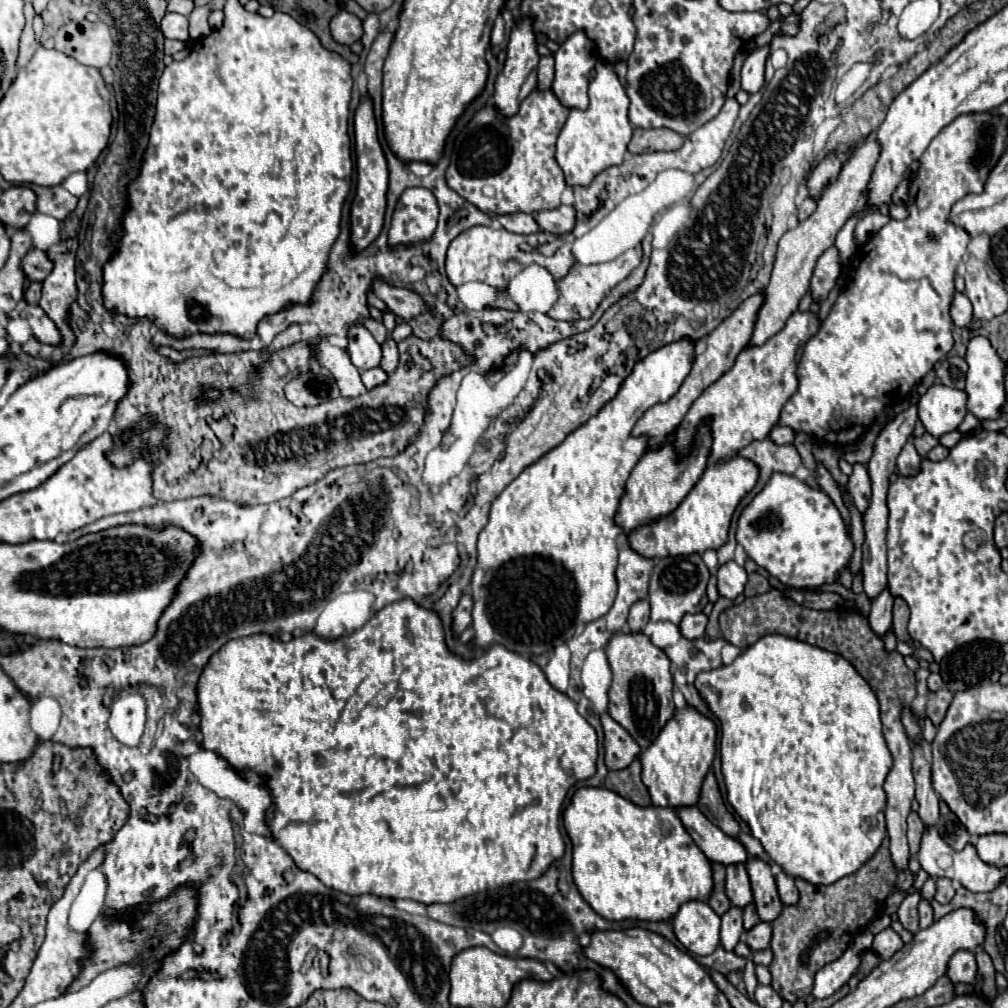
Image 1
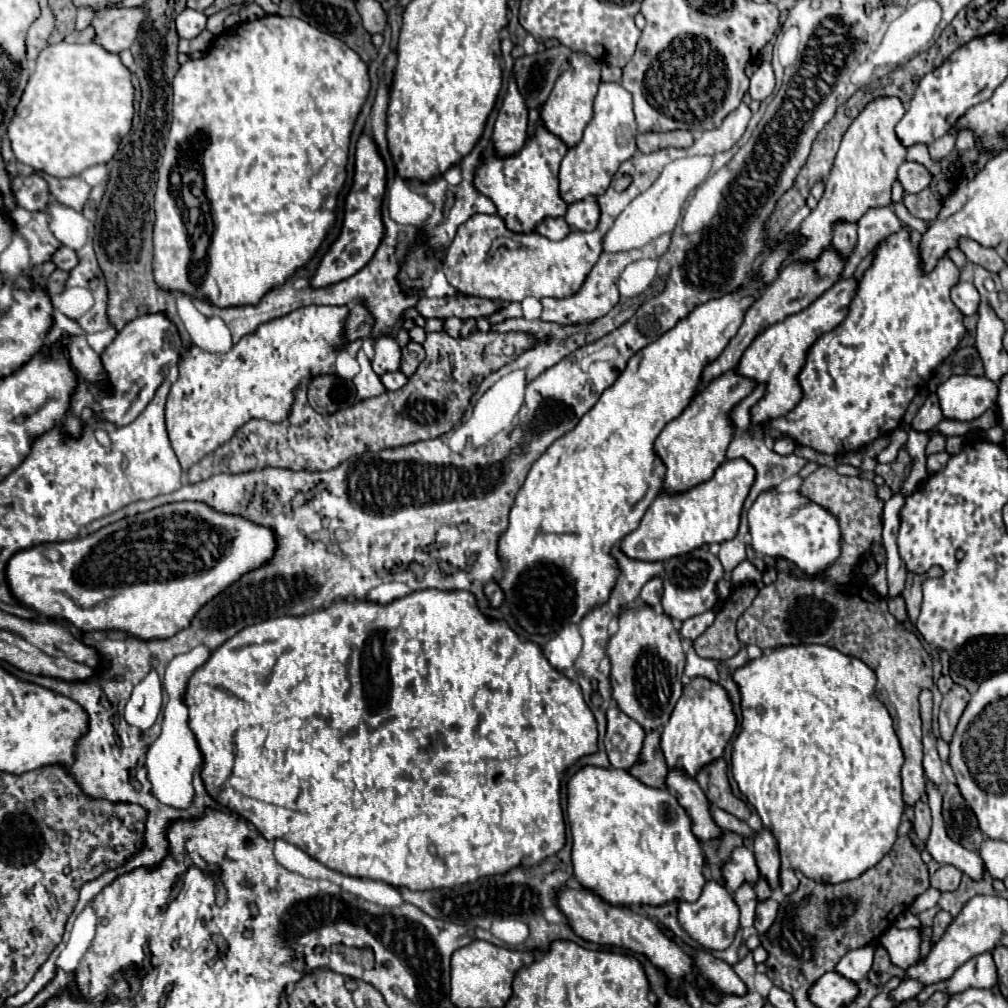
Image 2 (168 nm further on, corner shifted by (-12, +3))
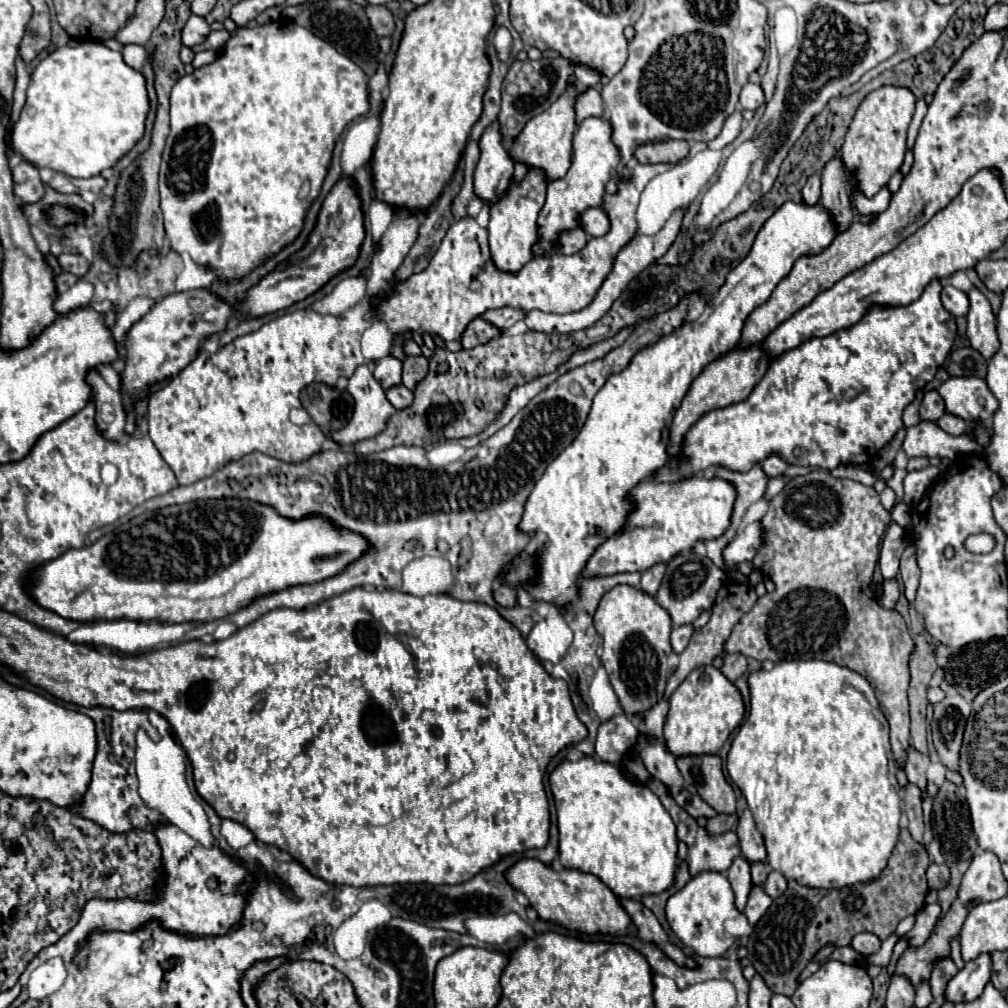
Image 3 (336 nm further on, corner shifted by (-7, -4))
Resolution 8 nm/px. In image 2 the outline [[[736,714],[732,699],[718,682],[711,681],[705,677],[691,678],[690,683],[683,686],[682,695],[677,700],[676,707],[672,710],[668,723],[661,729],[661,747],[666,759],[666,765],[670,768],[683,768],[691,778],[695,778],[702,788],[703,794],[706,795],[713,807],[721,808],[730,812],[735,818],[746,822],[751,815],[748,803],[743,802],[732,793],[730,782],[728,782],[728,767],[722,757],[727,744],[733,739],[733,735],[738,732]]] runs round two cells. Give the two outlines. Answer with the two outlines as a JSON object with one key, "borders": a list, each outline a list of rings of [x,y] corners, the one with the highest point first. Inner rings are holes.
{"borders":[[[[691,678],[690,683],[683,686],[668,723],[661,729],[661,747],[666,765],[683,768],[691,778],[695,778],[700,768],[723,756],[727,744],[738,732],[738,723],[726,689],[709,678]]],[[[721,757],[700,768],[695,779],[713,807],[726,810],[738,820],[746,822],[751,815],[749,805],[732,793],[728,770],[727,763]]]]}

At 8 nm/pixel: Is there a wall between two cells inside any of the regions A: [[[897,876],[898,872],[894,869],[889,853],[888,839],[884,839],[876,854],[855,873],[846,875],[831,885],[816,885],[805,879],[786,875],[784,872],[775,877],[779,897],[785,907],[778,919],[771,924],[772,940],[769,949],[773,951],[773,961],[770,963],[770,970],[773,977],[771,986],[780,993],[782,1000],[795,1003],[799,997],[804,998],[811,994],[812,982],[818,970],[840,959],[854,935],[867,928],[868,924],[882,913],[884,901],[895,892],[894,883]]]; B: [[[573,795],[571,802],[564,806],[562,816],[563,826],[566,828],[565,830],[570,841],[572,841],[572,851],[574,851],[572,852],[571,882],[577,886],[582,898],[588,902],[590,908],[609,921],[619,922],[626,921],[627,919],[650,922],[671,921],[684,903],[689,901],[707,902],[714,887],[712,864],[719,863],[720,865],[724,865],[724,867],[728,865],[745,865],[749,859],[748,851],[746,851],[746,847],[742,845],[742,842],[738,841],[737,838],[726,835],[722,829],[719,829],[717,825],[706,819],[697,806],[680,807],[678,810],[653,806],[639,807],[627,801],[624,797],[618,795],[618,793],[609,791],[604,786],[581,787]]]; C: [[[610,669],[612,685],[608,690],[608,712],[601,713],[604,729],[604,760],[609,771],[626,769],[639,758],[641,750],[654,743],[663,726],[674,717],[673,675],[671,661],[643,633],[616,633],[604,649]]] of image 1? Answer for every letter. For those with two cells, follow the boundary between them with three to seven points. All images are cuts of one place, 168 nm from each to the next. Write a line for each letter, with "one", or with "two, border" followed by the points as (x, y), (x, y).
A: two, border (795, 878), (794, 884), (798, 891), (798, 900), (793, 905), (785, 906)
B: two, border (675, 810), (674, 812), (693, 842), (712, 863)
C: two, border (608, 712), (630, 735), (640, 750)

